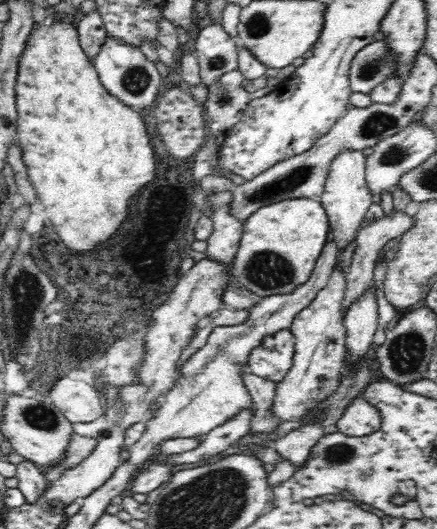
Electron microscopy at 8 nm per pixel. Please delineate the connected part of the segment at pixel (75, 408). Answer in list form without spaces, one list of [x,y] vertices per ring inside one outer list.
[[[60,376],[53,382],[48,400],[72,423],[90,423],[97,420],[106,409],[93,386],[66,376]]]

